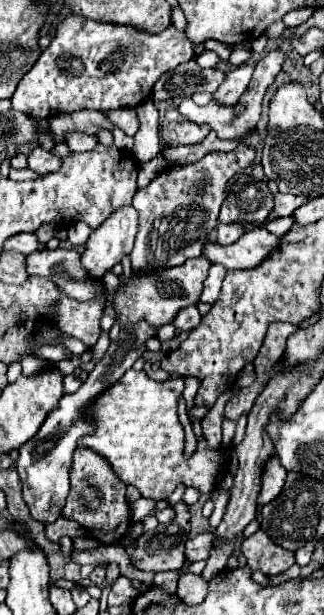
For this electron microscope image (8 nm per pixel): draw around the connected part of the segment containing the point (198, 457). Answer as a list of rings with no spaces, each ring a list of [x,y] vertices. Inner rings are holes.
[[[133,368],[127,370],[125,376],[121,378],[121,382],[117,382],[107,392],[103,392],[97,398],[97,402],[91,406],[91,416],[93,416],[91,420],[97,426],[95,426],[95,432],[91,436],[85,436],[85,438],[79,440],[79,446],[89,446],[91,450],[105,456],[109,460],[109,464],[113,466],[115,474],[125,484],[133,484],[135,488],[139,488],[145,498],[167,500],[179,484],[193,486],[201,494],[211,494],[217,488],[221,472],[225,474],[225,470],[229,470],[231,444],[227,446],[227,454],[225,454],[223,448],[209,448],[207,442],[201,440],[197,444],[195,454],[185,458],[185,454],[183,454],[185,432],[183,432],[183,426],[181,426],[179,414],[177,414],[177,404],[179,404],[179,398],[183,394],[183,388],[185,388],[185,378],[183,376],[171,378],[171,380],[165,380],[165,382],[155,382],[143,370],[141,372],[137,372]]]

